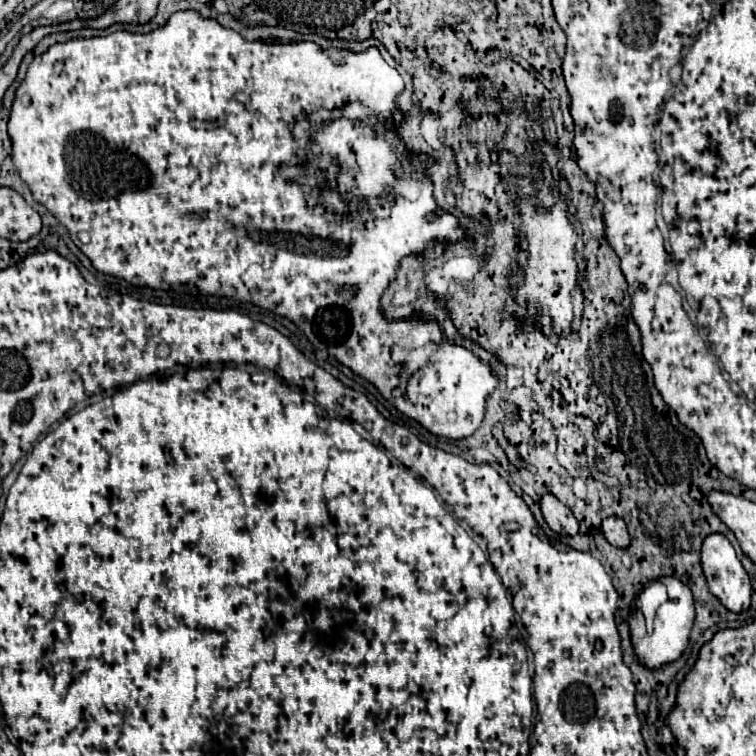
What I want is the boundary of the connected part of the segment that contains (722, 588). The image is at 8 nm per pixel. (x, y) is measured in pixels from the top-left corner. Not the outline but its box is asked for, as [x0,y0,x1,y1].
[701,533,751,613]

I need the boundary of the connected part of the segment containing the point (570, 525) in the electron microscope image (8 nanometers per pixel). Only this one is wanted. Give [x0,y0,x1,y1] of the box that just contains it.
[541,495,579,535]

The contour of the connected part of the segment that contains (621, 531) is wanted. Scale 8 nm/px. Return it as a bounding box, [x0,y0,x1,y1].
[601,517,631,549]

